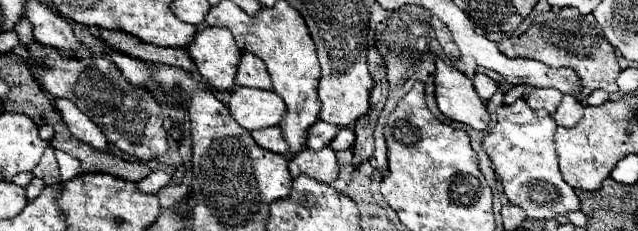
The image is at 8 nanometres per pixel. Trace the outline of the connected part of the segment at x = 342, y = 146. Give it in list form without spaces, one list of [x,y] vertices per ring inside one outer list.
[[[340,128],[340,132],[336,134],[336,138],[332,140],[330,148],[336,150],[336,152],[338,150],[348,150],[348,148],[354,146],[354,140],[356,140],[356,136],[354,136],[352,128]]]

